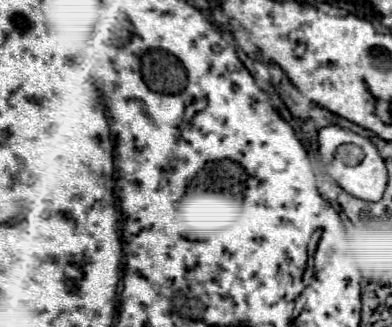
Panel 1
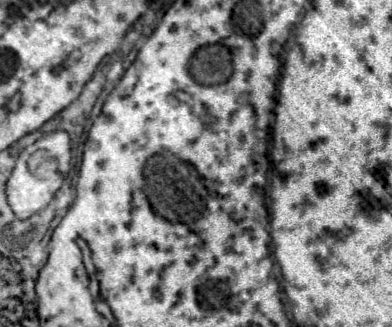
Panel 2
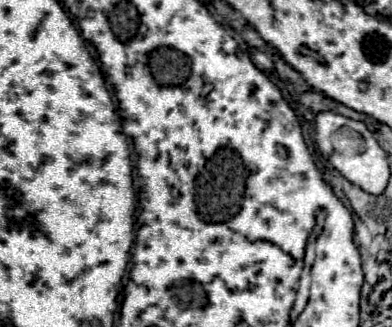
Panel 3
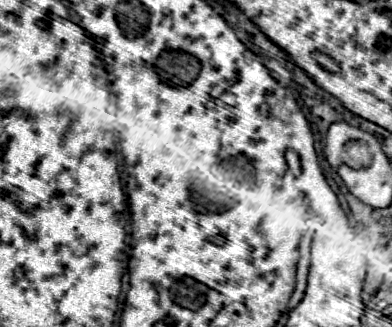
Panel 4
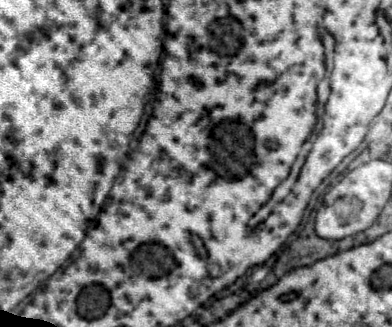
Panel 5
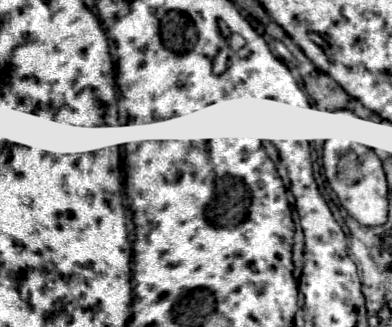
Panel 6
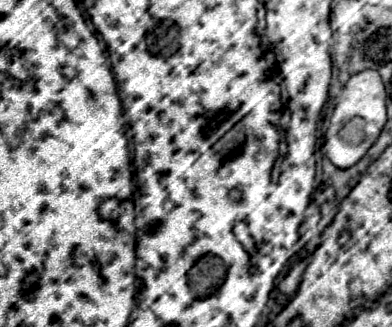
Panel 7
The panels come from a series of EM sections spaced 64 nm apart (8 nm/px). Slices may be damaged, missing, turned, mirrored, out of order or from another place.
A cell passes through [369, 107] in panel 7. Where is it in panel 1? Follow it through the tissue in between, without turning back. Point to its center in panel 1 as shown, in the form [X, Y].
[354, 165]

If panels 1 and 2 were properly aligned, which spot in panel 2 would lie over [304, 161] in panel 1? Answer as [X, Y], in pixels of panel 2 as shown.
[85, 164]

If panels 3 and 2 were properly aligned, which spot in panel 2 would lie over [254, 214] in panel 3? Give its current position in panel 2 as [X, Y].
[139, 217]

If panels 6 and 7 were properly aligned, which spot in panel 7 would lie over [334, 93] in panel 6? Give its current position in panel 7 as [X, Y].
[342, 185]

